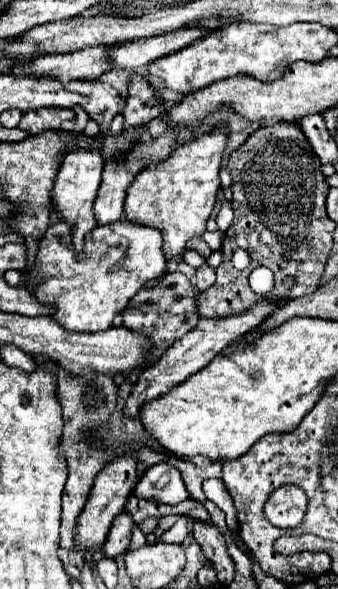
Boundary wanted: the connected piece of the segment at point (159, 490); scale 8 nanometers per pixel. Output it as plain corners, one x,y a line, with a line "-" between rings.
167,463
149,467
141,475
141,481
137,481
137,489
133,489
133,495
165,505
177,505
189,497
179,471

